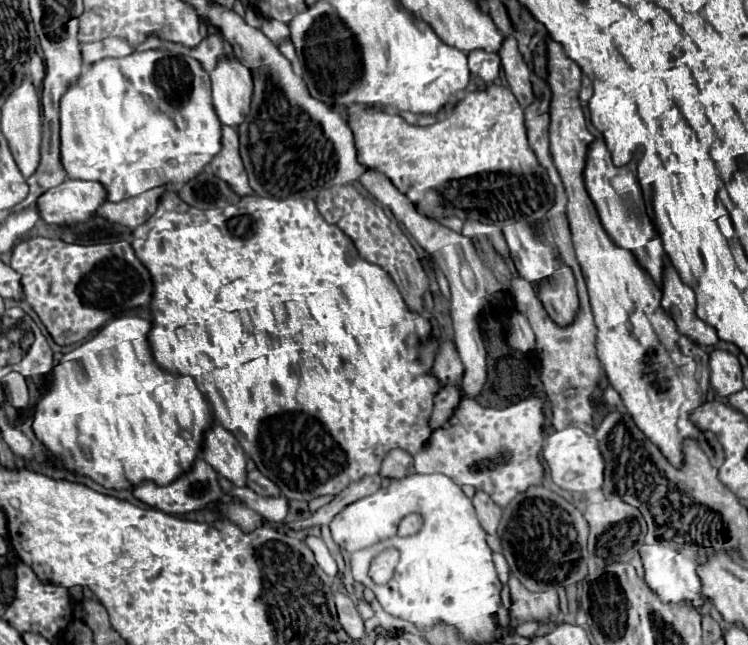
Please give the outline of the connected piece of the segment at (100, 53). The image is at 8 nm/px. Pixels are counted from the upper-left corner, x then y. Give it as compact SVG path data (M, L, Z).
M104 38L92 44L82 44L80 50L82 50L84 66L90 66L92 62L98 62L108 56L128 56L134 52L134 48L120 38Z

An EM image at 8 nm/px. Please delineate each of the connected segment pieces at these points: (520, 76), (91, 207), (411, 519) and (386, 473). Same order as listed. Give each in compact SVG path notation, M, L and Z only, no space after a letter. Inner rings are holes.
M504 36L504 44L500 46L498 56L502 60L502 68L504 68L512 94L516 96L516 100L520 102L522 108L528 106L534 100L532 84L530 84L530 70L524 62L522 54L518 52L518 42L514 36Z
M64 180L36 200L40 218L50 226L72 226L88 220L100 204L106 202L106 190L98 182Z
M408 514L400 526L398 526L398 536L410 536L410 534L416 534L422 526L422 516L420 514Z
M394 448L386 454L382 468L380 468L380 476L382 478L404 478L414 474L414 462L412 456L408 452L404 452L402 448Z

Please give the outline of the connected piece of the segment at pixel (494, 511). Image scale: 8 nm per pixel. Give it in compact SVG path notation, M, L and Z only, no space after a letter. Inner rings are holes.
M476 490L472 504L476 508L476 516L478 516L482 528L488 534L496 534L496 528L498 528L500 516L502 516L502 508L486 492L480 492L480 490Z

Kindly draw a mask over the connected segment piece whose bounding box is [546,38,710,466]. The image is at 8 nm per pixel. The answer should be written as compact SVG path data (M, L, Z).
M552 38L546 40L546 52L548 52L548 86L552 90L552 100L550 100L550 154L552 160L560 172L560 178L566 188L568 196L568 206L566 206L566 216L568 224L572 230L572 242L576 250L576 260L582 268L588 296L590 296L590 306L592 314L596 320L598 328L598 340L596 340L596 350L598 358L602 362L602 368L612 384L622 396L622 402L630 416L634 418L636 426L660 448L660 452L670 460L670 464L680 466L682 464L682 440L688 436L700 436L700 430L690 422L690 412L706 402L706 392L710 386L710 366L708 366L708 354L696 346L688 336L680 334L674 320L660 308L660 298L662 290L654 284L654 280L638 266L636 258L632 252L618 248L608 234L604 232L600 218L596 214L596 208L592 200L586 194L582 172L584 172L584 162L586 162L586 152L588 144L594 140L594 136L586 128L586 118L578 100L580 92L580 80L582 72L580 66L570 60L564 52L564 48L554 42Z

